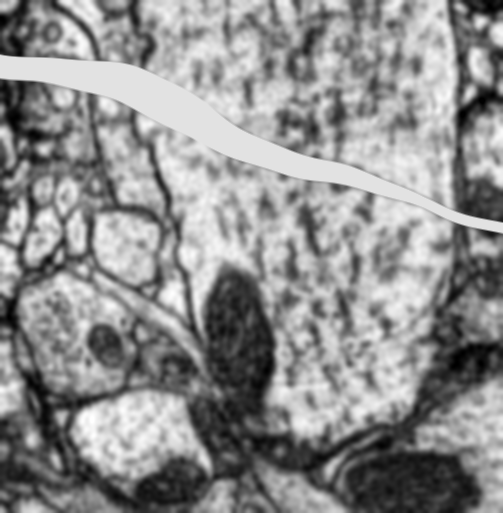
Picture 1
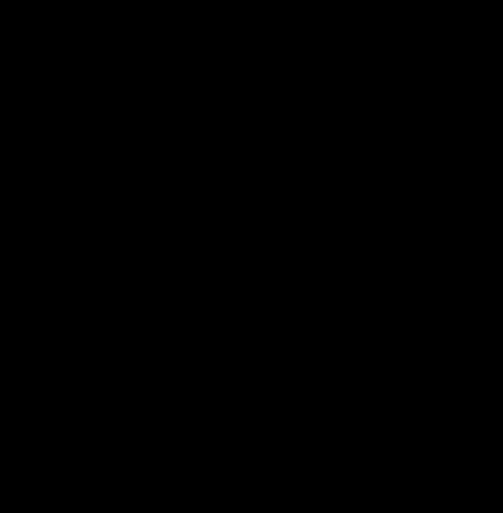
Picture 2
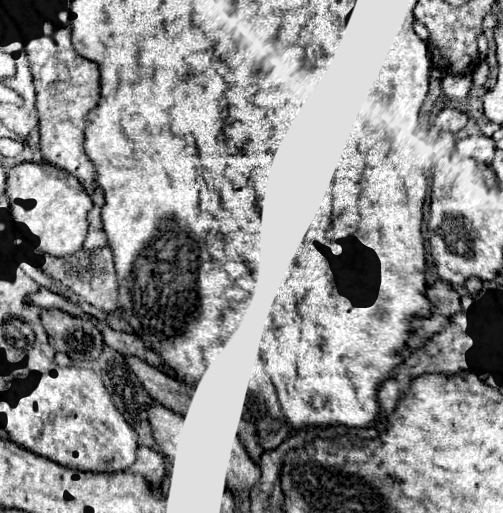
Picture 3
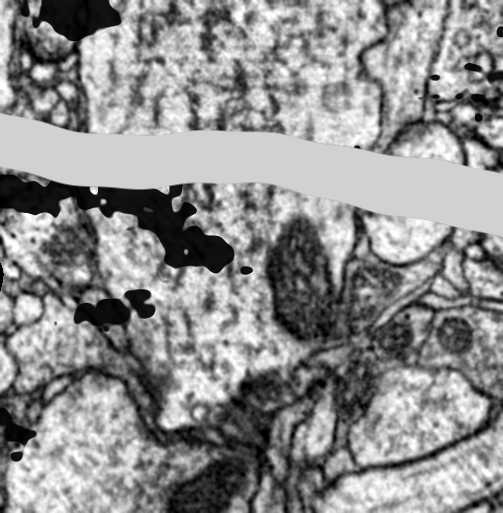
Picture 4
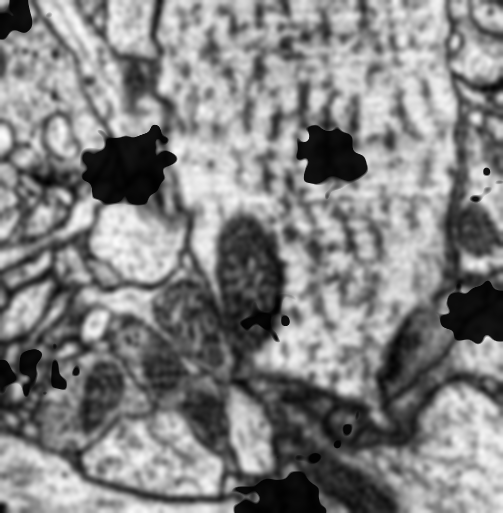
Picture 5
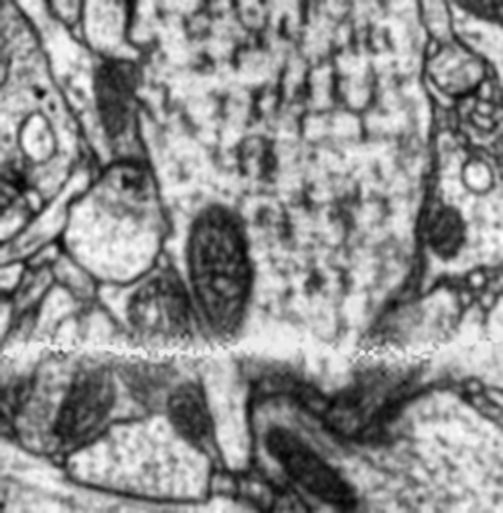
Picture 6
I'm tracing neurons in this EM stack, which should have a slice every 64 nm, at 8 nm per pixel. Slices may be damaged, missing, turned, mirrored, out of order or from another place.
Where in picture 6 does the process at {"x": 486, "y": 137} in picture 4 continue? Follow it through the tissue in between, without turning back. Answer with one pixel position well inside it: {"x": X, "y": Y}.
{"x": 14, "y": 220}

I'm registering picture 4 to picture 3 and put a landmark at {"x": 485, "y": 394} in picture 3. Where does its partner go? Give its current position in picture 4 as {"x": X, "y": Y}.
{"x": 62, "y": 395}

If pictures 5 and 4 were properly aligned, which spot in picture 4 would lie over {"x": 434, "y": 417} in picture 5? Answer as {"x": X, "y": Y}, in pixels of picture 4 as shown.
{"x": 131, "y": 409}

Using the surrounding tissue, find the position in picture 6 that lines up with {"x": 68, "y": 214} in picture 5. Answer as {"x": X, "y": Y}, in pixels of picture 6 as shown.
{"x": 41, "y": 216}

